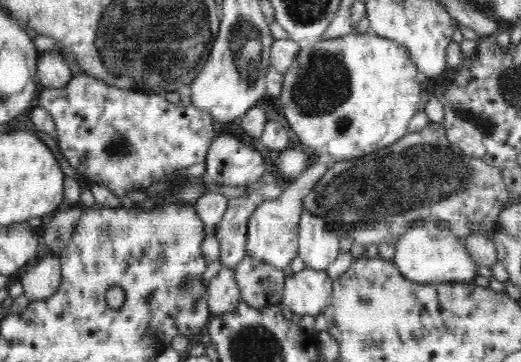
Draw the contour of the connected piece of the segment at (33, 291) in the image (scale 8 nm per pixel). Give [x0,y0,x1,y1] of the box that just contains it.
[20,253,61,301]

